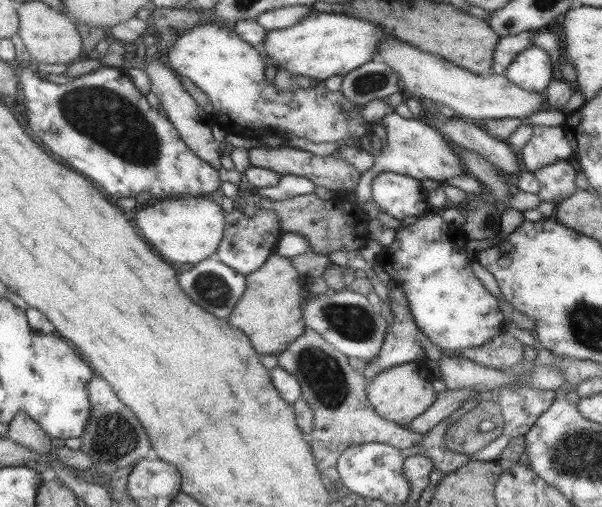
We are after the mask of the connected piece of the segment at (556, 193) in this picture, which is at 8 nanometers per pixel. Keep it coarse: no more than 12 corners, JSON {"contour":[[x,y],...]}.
{"contour":[[569,160],[532,175],[541,201],[557,204],[572,195],[576,171]]}

